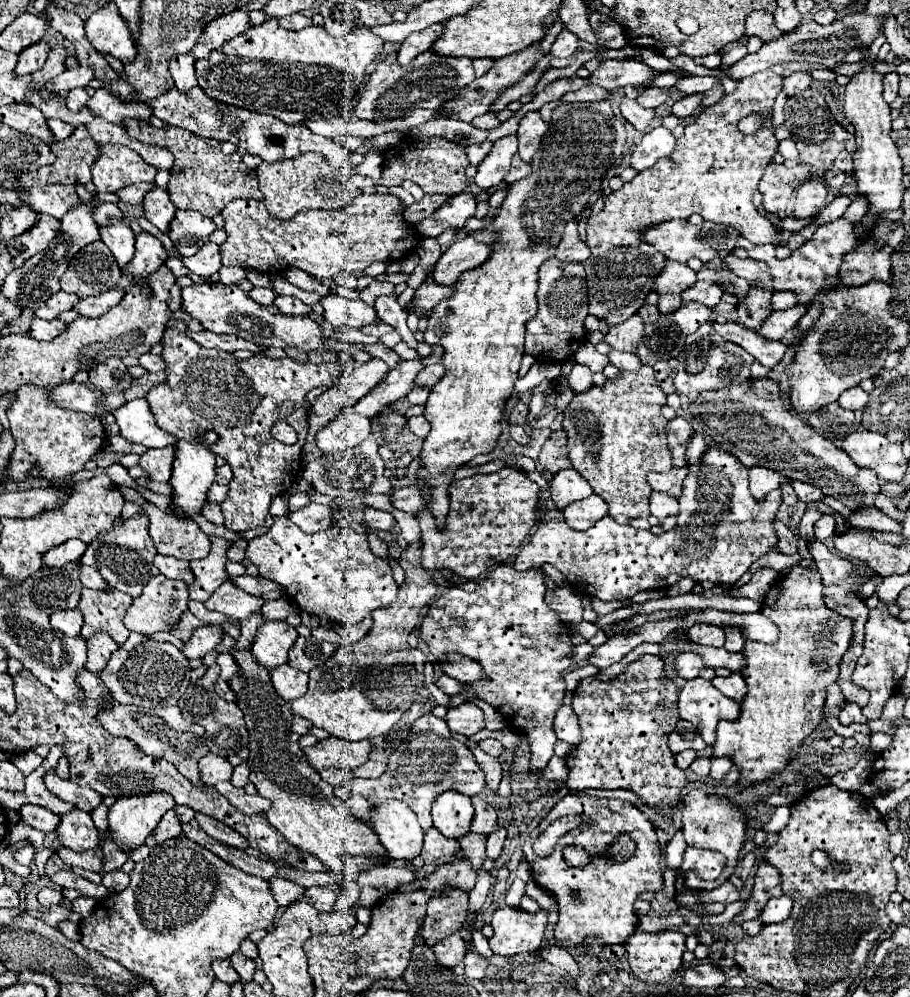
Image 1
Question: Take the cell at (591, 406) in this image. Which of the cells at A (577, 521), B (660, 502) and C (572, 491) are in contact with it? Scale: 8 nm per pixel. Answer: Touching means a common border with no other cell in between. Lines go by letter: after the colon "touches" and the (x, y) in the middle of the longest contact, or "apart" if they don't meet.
A: touches (602, 500)
B: touches (648, 503)
C: touches (584, 478)

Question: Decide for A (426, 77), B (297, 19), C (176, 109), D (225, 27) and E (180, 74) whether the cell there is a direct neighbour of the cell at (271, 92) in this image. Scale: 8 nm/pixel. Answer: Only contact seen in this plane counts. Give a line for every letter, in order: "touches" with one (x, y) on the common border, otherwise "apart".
A: touches (360, 87)
B: touches (291, 30)
C: touches (247, 109)
D: touches (224, 45)
E: touches (195, 72)

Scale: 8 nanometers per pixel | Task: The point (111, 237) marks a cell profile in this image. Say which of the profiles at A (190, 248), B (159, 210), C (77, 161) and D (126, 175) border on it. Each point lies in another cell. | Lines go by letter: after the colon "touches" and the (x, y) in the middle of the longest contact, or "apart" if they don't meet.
A: apart
B: apart
C: apart
D: apart

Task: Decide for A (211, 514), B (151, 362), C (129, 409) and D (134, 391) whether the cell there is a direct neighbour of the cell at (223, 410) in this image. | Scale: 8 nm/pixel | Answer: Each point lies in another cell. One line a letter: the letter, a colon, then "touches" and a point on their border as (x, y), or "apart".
A: touches (222, 514)
B: touches (164, 361)
C: touches (156, 421)
D: touches (158, 383)

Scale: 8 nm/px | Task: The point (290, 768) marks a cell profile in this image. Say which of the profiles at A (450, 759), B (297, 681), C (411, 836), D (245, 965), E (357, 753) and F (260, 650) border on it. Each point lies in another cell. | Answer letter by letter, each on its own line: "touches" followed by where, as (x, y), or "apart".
A: touches (349, 806)
B: touches (275, 690)
C: touches (379, 840)
D: apart
E: touches (308, 763)
F: touches (257, 664)

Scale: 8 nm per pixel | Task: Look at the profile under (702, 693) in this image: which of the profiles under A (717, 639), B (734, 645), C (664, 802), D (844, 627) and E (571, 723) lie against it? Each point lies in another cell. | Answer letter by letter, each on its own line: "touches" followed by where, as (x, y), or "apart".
A: apart
B: apart
C: touches (677, 706)
D: touches (725, 719)
E: apart

